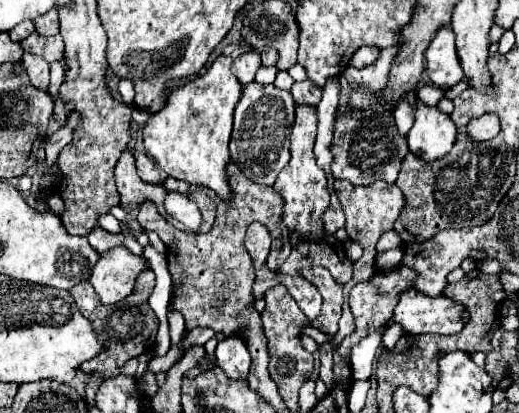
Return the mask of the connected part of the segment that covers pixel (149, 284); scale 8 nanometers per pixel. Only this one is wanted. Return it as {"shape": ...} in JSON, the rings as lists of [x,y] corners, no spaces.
{"shape":[[[144,269],[144,273],[140,273],[140,277],[136,279],[136,289],[132,291],[130,297],[126,297],[124,301],[116,303],[116,305],[102,305],[100,299],[96,297],[90,281],[82,281],[80,285],[76,285],[70,293],[72,297],[76,299],[76,305],[80,309],[80,313],[90,319],[92,327],[96,329],[100,341],[106,345],[106,353],[100,353],[98,357],[86,361],[80,369],[84,373],[102,373],[102,379],[108,379],[108,377],[116,377],[122,373],[122,367],[142,355],[142,353],[148,353],[154,349],[154,343],[156,343],[156,331],[158,331],[158,317],[154,315],[152,307],[148,305],[148,297],[152,293],[156,285],[156,277],[152,273],[152,269]]]}

